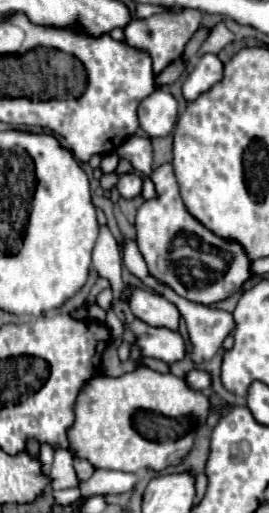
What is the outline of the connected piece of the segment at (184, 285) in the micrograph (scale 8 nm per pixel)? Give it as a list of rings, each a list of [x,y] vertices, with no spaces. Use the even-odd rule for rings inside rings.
[[[161,164],[151,172],[151,180],[155,182],[157,196],[145,200],[135,216],[135,230],[137,230],[137,246],[141,256],[147,262],[149,274],[155,276],[161,284],[173,288],[179,296],[197,302],[197,304],[215,304],[219,300],[229,298],[249,280],[249,266],[243,248],[237,242],[227,242],[207,230],[201,222],[197,222],[185,208],[179,186],[173,176],[171,164]],[[179,234],[195,236],[193,240],[193,254],[177,254],[173,250],[173,240]],[[199,266],[199,268],[197,268]]]

